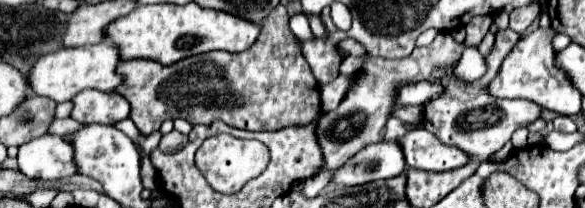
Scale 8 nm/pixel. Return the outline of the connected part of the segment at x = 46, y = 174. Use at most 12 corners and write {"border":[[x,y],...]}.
{"border":[[39,136],[19,146],[27,178],[61,180],[75,174],[71,144]]}

